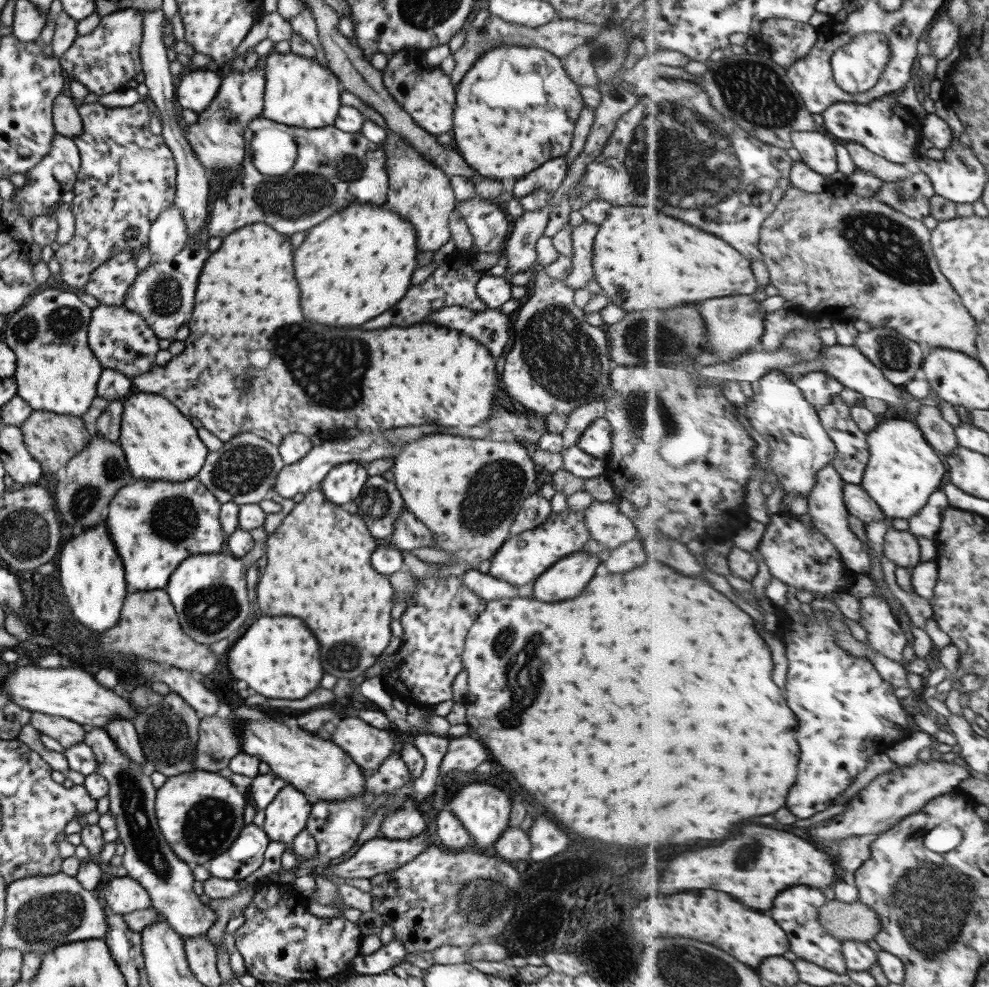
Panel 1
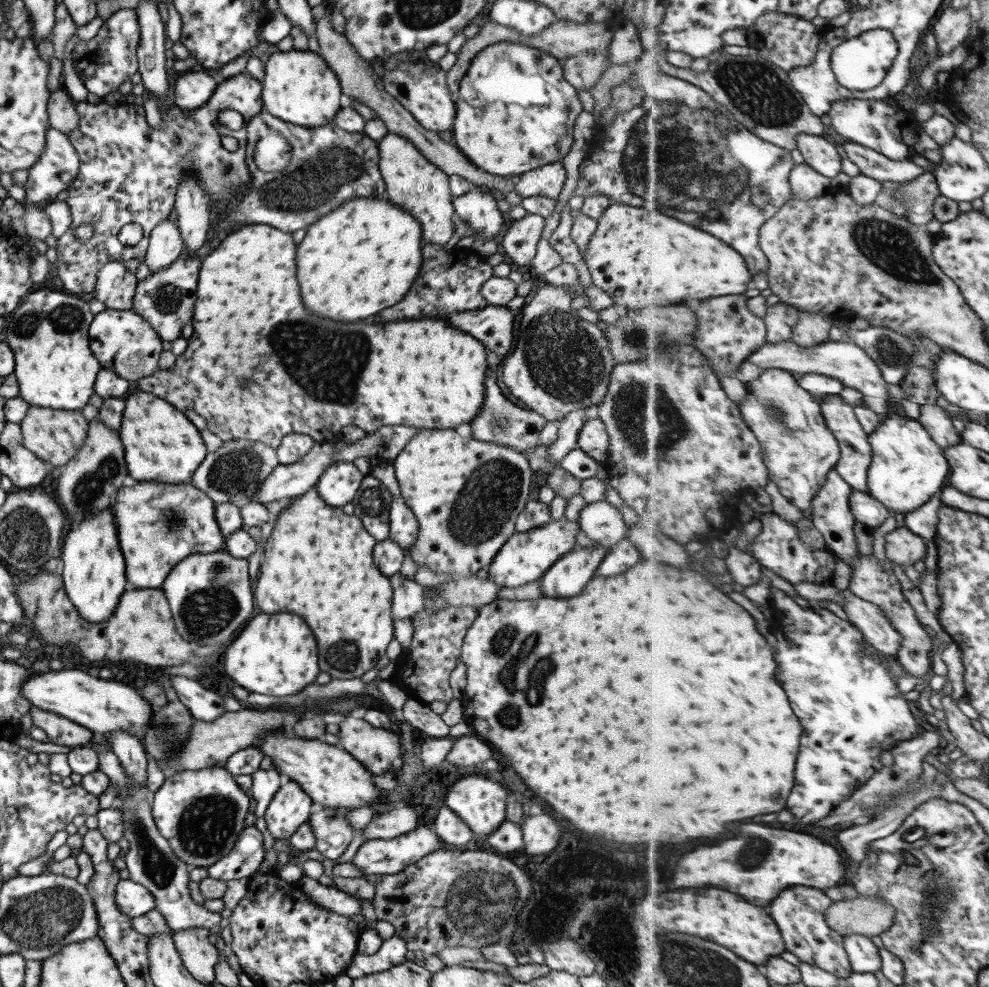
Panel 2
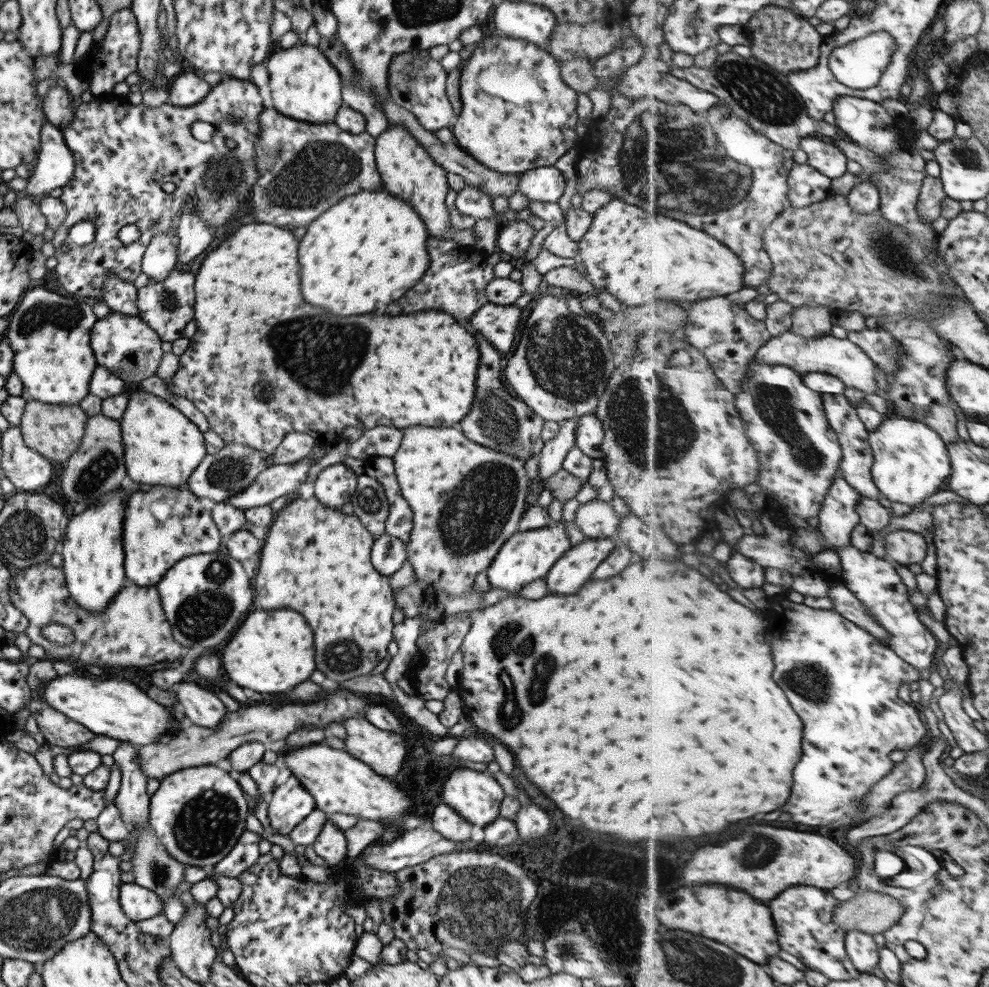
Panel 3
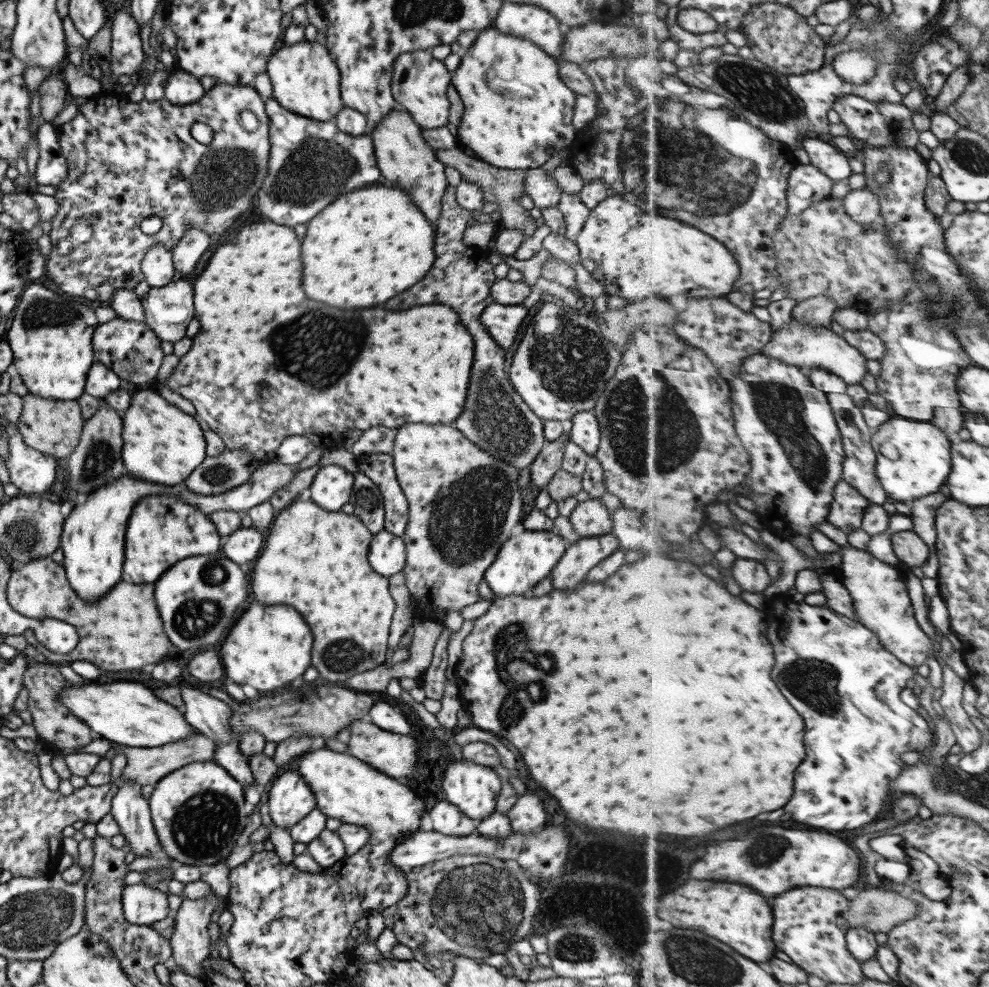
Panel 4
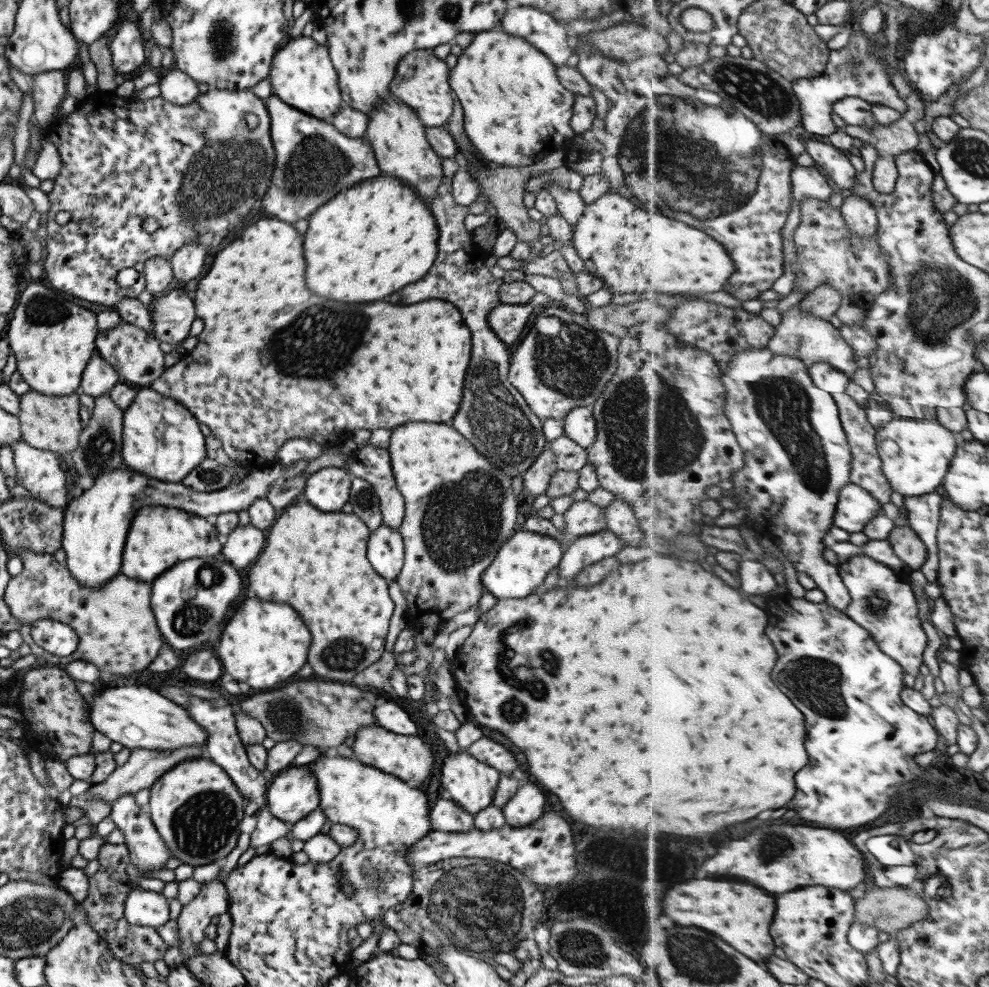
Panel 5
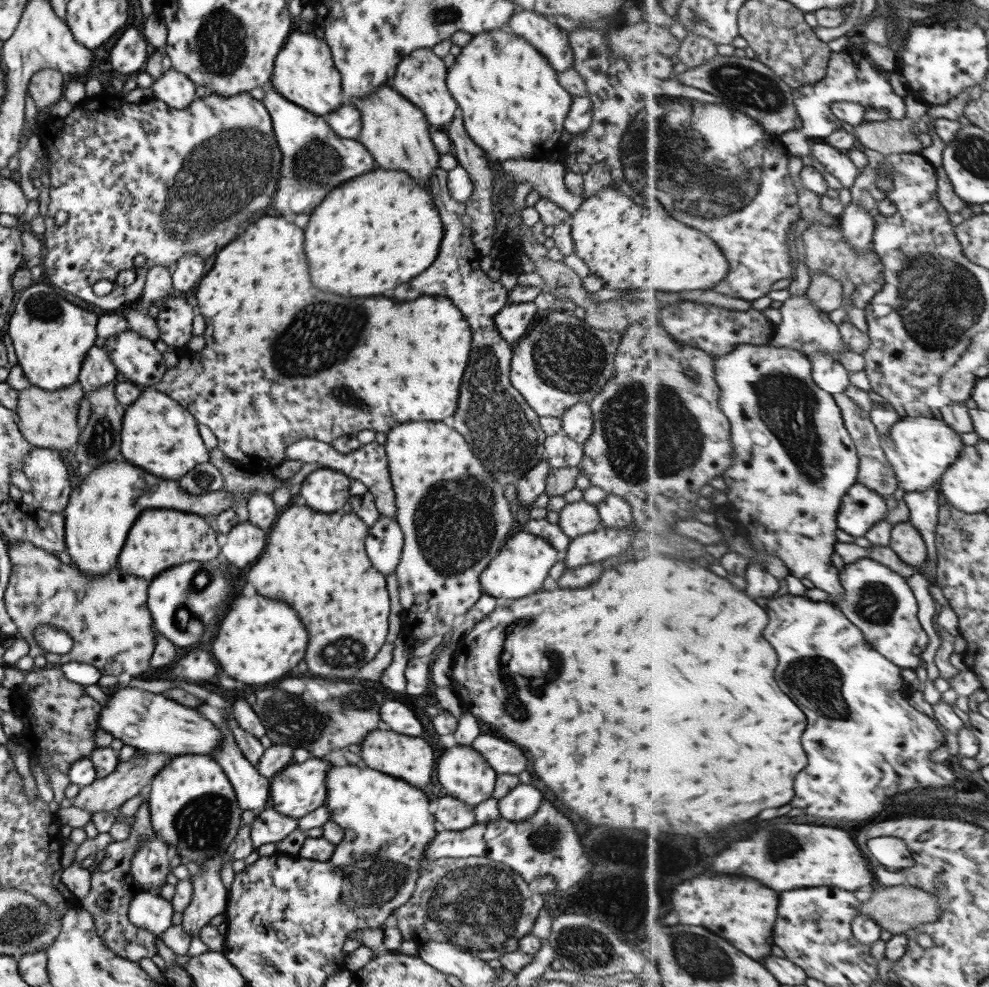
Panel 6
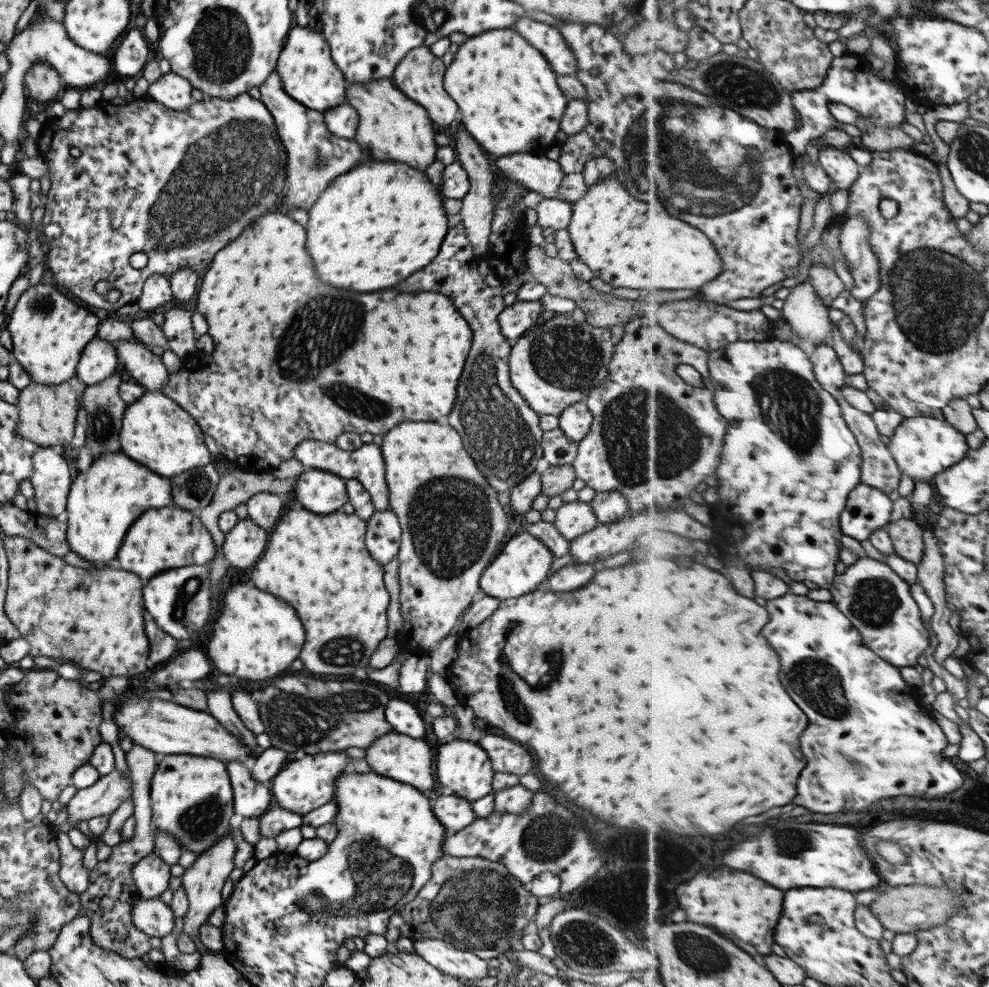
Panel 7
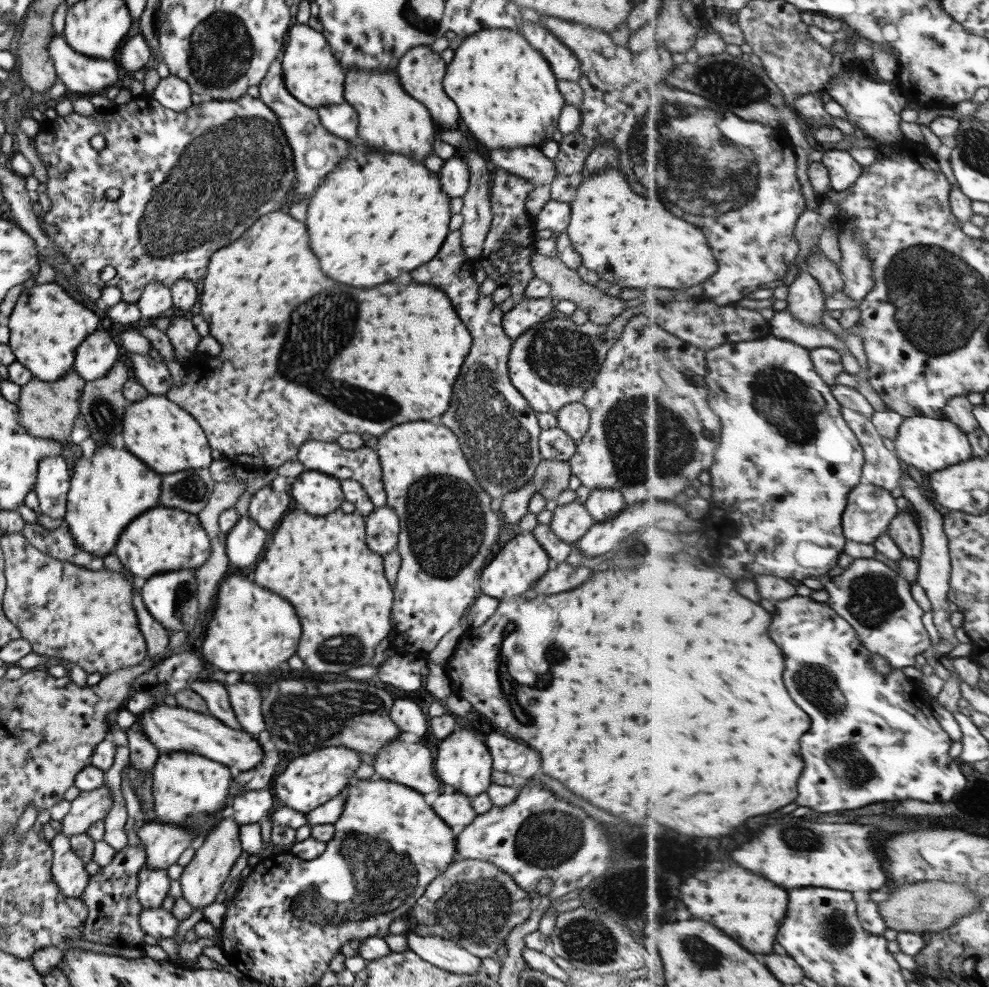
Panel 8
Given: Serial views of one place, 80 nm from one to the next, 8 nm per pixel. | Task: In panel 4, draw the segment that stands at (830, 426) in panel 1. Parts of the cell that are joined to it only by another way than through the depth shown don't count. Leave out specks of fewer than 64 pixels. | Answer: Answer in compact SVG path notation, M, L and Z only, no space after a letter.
M831 393L828 394L828 397L839 428L841 429L844 447L846 448L847 459L844 462L843 478L857 488L861 494L866 495L872 503L879 505L885 504L890 496L881 484L881 479L877 474L877 454L872 446L872 438L875 430L867 424L862 408L857 406L857 403L849 394Z

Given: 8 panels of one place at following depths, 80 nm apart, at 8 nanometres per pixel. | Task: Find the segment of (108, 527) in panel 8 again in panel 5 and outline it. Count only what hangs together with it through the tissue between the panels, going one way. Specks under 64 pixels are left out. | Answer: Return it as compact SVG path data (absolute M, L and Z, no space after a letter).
M274 464L267 469L248 472L236 484L206 493L185 488L181 482L159 482L127 468L98 474L90 488L82 490L77 498L71 499L64 507L60 548L66 556L67 570L81 586L91 590L95 590L95 587L101 588L103 583L120 572L125 534L133 514L141 506L172 506L203 518L211 514L237 512L245 510L255 499L265 497L269 484L282 476L282 472L281 465Z

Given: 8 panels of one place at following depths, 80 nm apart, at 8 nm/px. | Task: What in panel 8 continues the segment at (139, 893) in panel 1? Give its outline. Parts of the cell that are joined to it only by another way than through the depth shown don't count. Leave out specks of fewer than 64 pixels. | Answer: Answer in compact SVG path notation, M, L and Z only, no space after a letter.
M161 907L142 908L138 916L140 930L158 941L173 937L178 927L177 922L169 910Z

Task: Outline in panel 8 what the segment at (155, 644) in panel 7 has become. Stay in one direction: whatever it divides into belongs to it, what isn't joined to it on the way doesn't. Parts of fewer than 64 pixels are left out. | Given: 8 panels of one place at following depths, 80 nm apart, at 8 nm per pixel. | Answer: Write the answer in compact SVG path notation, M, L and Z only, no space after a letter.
M134 587L133 594L131 594L131 606L135 611L139 632L145 640L146 654L161 661L165 658L167 650L168 636L165 628L148 613L140 594L137 594L137 588Z

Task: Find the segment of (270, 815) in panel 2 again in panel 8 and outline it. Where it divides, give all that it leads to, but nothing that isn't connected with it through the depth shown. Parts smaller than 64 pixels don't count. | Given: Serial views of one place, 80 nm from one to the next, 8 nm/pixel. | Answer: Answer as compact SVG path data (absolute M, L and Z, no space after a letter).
M327 747L299 755L285 766L269 787L277 805L307 813L327 802L350 784L360 760L357 751L345 747Z

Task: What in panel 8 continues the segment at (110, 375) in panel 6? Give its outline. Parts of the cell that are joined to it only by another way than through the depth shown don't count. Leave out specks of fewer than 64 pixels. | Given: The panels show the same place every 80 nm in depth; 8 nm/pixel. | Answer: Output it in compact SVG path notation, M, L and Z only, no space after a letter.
M95 330L77 346L72 369L85 383L103 378L117 360L117 344L103 330Z

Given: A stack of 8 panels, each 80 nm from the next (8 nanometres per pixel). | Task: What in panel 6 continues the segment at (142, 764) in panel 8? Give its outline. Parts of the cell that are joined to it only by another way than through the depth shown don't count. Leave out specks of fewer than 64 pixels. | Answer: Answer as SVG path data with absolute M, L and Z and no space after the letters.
M142 790L139 796L141 796L143 802L141 802L138 812L133 816L135 824L133 824L129 836L126 840L117 844L111 843L104 848L103 860L90 872L89 890L78 901L80 907L91 915L96 934L103 945L117 956L136 963L141 958L151 958L157 954L154 941L158 938L153 933L136 928L127 918L129 901L141 890L141 886L133 881L133 878L129 875L130 861L135 855L135 850L141 845L141 839L151 837L154 834L150 826L147 808L147 791Z

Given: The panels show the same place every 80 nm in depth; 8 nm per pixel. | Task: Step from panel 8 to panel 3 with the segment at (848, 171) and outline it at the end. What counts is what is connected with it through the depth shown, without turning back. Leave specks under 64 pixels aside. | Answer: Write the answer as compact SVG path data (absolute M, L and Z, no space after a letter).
M803 137L800 148L807 154L808 163L829 178L841 178L847 174L847 155L828 139Z

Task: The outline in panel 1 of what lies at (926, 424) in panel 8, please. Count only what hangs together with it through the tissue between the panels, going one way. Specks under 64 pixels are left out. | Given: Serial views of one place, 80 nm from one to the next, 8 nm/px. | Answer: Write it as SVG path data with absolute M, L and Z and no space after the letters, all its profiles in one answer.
M905 417L897 418L897 420L883 419L873 432L868 433L871 457L861 486L871 495L873 500L880 504L889 519L904 518L908 521L920 512L928 503L927 500L930 500L931 496L943 484L943 476L947 472L945 464L937 456L931 443L925 440L926 434L921 432L921 429L917 424L913 424L913 418Z

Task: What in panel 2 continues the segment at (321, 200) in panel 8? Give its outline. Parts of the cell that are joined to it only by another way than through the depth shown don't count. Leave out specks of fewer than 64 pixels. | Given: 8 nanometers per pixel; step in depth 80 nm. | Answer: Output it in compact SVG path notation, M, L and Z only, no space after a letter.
M355 197L319 218L319 222L307 228L305 238L297 244L297 282L303 298L303 306L319 316L333 320L355 322L377 314L383 308L393 306L403 298L411 282L415 280L422 263L422 230L419 223L407 211L387 202L385 197Z

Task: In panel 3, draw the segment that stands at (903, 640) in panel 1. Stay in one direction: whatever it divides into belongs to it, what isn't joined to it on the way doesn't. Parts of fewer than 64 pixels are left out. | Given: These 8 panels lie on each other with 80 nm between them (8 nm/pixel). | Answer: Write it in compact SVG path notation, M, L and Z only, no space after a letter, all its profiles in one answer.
M831 584L830 585L830 598L833 599L835 611L839 611L845 618L862 626L871 634L874 634L880 643L887 645L890 639L890 634L886 628L882 627L868 612L867 607L857 599L857 596L852 590L847 588L846 584Z

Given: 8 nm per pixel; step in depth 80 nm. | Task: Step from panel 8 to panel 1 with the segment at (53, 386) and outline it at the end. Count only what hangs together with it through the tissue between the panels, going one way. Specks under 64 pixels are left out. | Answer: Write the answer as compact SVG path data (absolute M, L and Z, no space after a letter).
M32 410L31 414L18 427L22 432L23 444L27 453L33 460L39 462L43 473L57 474L71 458L87 446L91 437L91 432L81 417L55 414L46 410Z

